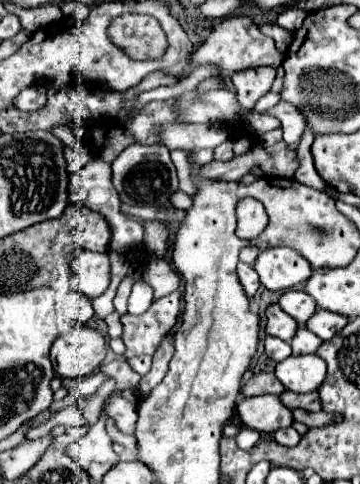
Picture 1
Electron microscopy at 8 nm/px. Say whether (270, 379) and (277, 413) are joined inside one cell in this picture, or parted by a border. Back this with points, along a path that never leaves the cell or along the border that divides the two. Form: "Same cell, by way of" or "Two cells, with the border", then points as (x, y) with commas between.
Two cells, with the border (246, 397), (253, 397), (265, 394), (279, 396)

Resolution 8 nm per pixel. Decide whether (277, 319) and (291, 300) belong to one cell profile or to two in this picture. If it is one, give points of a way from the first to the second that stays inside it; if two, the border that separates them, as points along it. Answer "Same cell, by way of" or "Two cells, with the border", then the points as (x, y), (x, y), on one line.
Two cells, with the border (276, 300), (277, 304), (280, 304), (280, 307), (288, 315), (291, 315), (298, 322), (299, 327)

